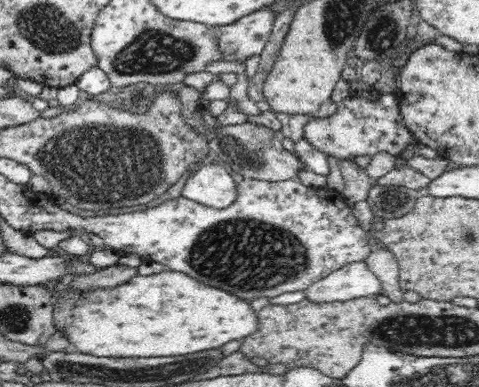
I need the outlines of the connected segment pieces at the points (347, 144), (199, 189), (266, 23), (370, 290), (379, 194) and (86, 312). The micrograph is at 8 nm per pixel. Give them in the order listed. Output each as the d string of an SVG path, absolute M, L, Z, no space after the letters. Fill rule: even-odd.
M395 93L380 94L376 102L348 96L337 104L334 114L323 117L314 114L300 127L300 136L304 140L324 154L339 159L372 156L378 151L399 156L401 150L414 139L410 129L404 124Z
M216 161L198 167L184 182L180 192L188 200L217 209L230 206L236 193L237 187L230 173Z
M262 8L232 24L215 26L220 61L245 64L251 56L260 55L270 38L274 18L275 14Z
M366 261L349 262L323 280L311 284L305 290L306 299L316 303L324 301L347 301L360 296L373 296L381 291L378 278L370 271Z
M374 184L370 192L373 214L378 219L400 218L409 213L422 193L403 186Z
M165 269L152 276L136 276L124 286L114 290L93 290L88 295L64 292L53 308L54 324L58 330L64 331L72 342L71 347L76 350L92 354L92 356L180 356L192 354L200 350L220 348L226 342L246 338L250 334L257 334L260 326L257 312L254 308L224 290L206 286L189 275L178 271Z

